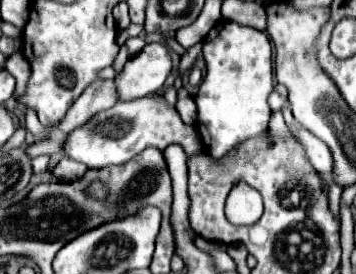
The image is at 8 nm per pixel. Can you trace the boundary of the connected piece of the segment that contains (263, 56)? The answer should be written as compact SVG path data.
M219 22L203 42L203 56L207 62L207 74L199 86L195 96L197 104L197 130L201 132L203 146L213 158L225 156L237 144L261 134L267 128L271 108L269 108L269 94L273 92L273 48L265 32L241 26L237 22Z

